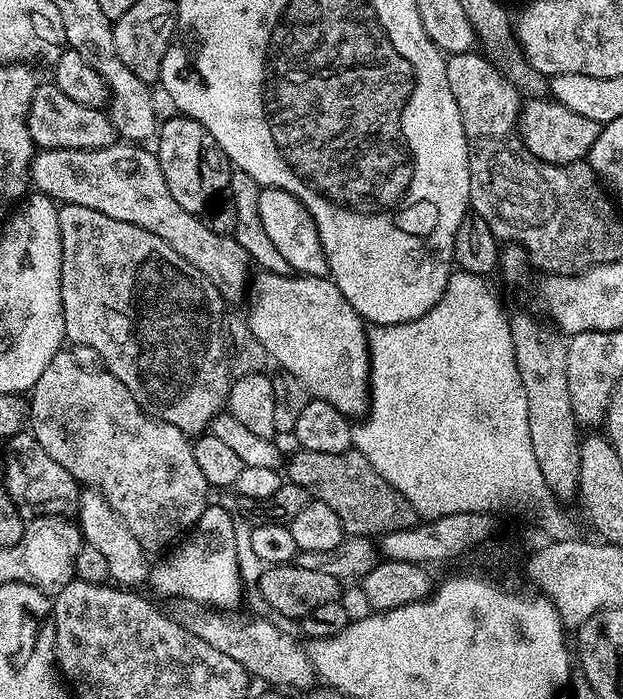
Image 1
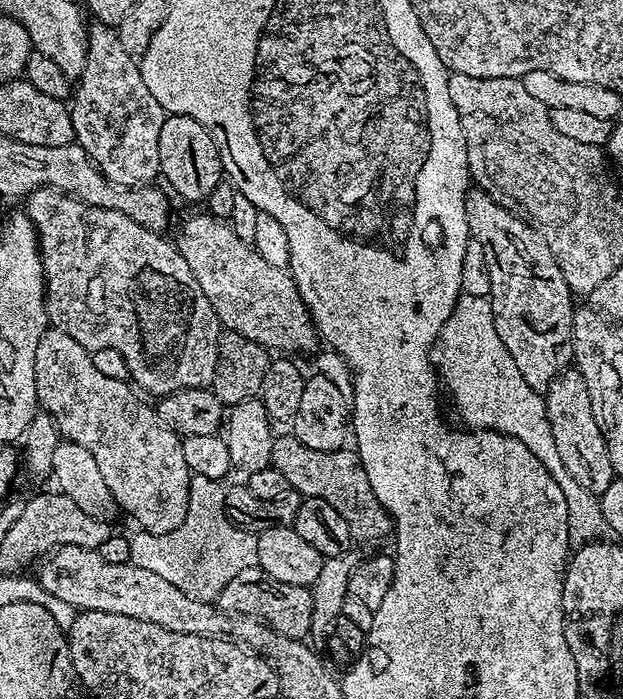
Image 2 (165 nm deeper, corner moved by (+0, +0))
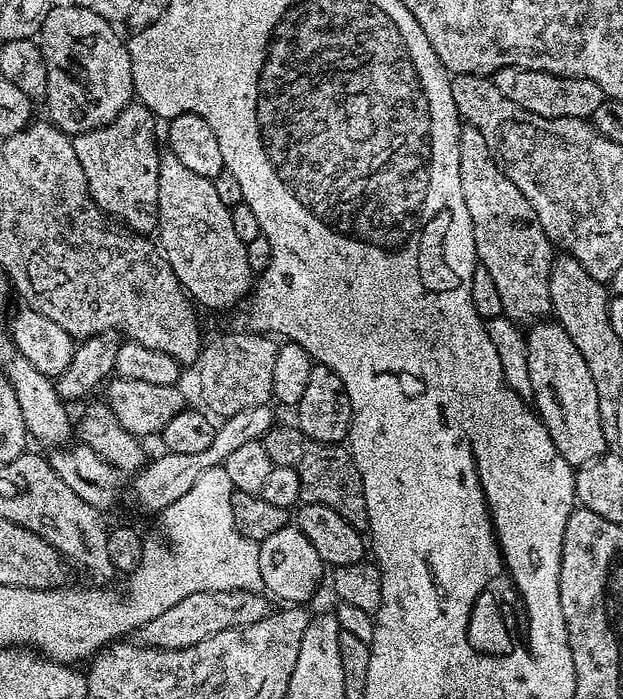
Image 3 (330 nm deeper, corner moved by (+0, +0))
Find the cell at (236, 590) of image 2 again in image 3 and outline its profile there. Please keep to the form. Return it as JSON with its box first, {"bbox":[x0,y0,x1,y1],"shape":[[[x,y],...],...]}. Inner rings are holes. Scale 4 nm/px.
{"bbox":[138,590,270,650],"shape":[[[202,590],[198,594],[190,594],[182,598],[182,602],[174,602],[170,610],[165,610],[162,614],[158,614],[158,618],[146,622],[138,630],[138,640],[139,643],[146,644],[149,648],[182,650],[222,630],[244,628],[248,624],[258,622],[270,611],[267,599],[269,600],[269,597],[263,591]]]}

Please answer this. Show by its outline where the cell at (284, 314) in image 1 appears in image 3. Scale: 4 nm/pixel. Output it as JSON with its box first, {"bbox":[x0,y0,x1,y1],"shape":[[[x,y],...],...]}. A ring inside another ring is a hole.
{"bbox":[158,151,254,309],"shape":[[[165,151],[158,166],[158,247],[164,253],[168,265],[174,270],[178,282],[201,309],[232,308],[243,301],[254,287],[254,269],[246,258],[246,245],[234,234],[234,222],[230,222],[231,208],[218,199],[211,179],[194,174],[182,166],[173,152]]]}

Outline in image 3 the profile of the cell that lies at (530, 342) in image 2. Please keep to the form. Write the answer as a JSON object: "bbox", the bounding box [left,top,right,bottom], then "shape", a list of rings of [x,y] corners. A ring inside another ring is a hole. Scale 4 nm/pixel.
{"bbox":[458,124,554,322],"shape":[[[464,124],[460,130],[458,146],[458,170],[462,178],[462,198],[466,198],[466,210],[470,210],[470,222],[474,226],[474,246],[479,267],[490,270],[490,278],[494,278],[494,286],[498,286],[498,298],[502,298],[504,315],[513,322],[528,320],[540,322],[552,312],[550,302],[550,270],[554,259],[554,245],[538,222],[538,214],[534,214],[534,206],[526,202],[526,194],[506,178],[506,174],[498,166],[492,156],[490,146],[486,146],[486,138],[474,126]]]}

